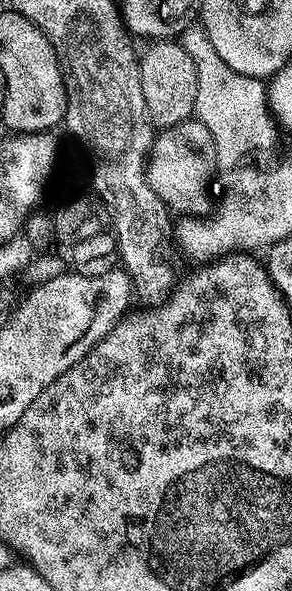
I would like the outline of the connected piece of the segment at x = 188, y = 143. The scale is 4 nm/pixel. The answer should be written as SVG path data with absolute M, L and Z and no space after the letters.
M190 117L185 122L166 127L154 138L153 149L149 159L147 174L151 189L159 193L159 197L174 212L182 211L185 217L205 217L209 211L209 182L213 179L213 174L218 174L217 154L215 153L215 141L211 133L207 133L207 125L203 125L196 117Z

